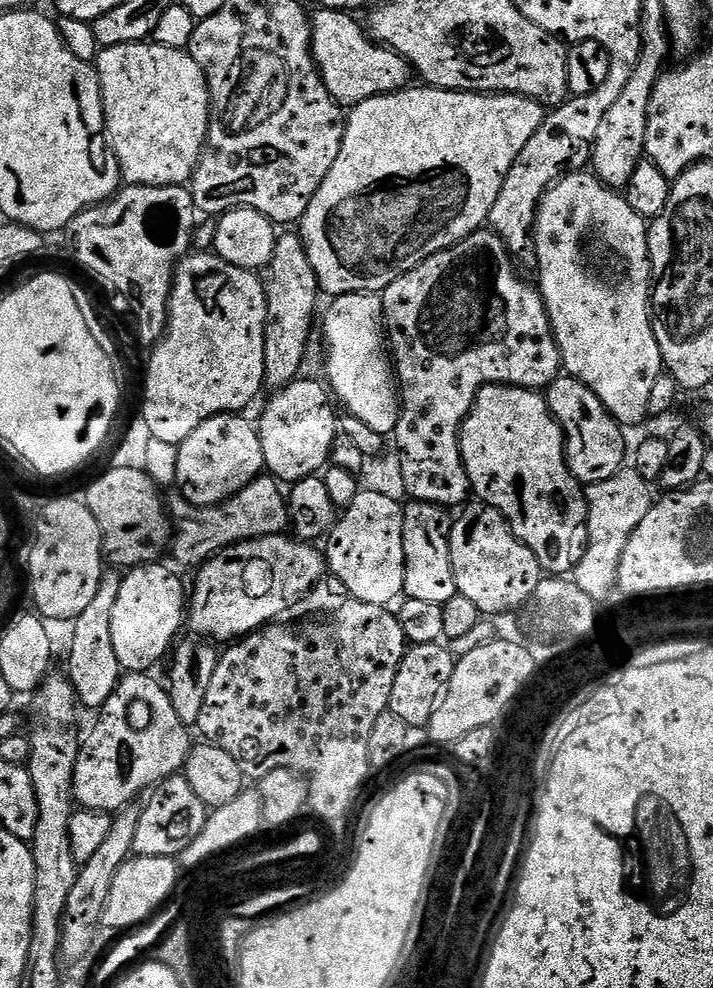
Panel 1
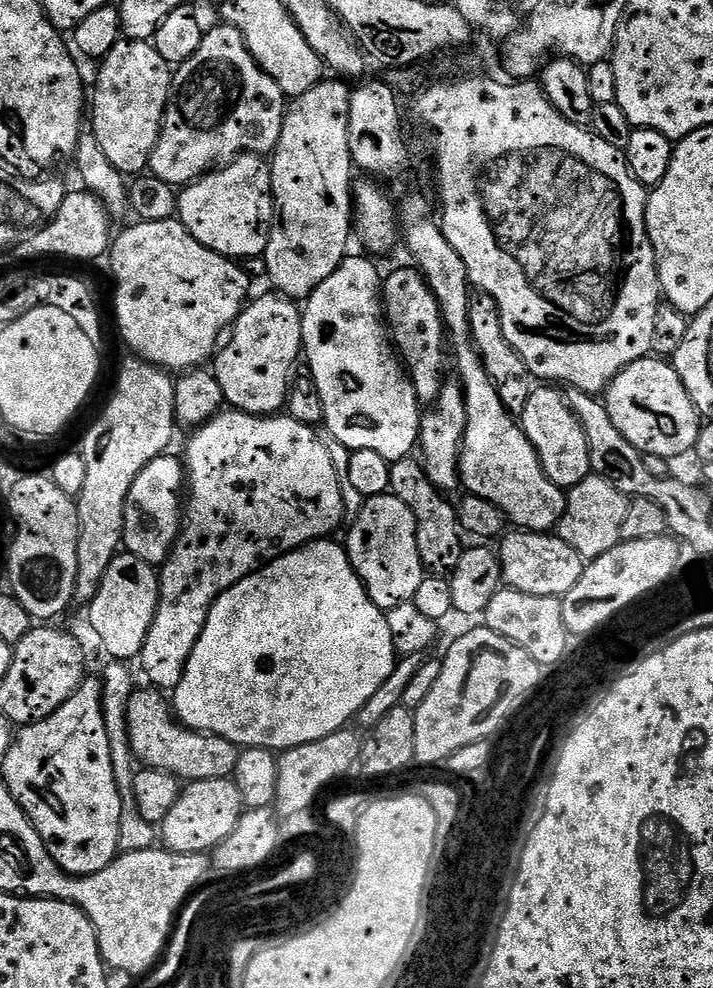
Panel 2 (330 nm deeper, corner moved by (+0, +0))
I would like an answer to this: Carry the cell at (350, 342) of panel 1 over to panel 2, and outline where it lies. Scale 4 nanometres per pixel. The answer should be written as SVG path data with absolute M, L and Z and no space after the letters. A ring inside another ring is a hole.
M352 254L345 258L338 270L334 270L334 274L330 274L330 278L326 278L326 282L322 282L322 286L318 286L307 297L302 308L302 352L322 398L324 424L329 434L347 450L375 450L382 454L382 458L395 462L411 457L417 447L422 405L416 397L412 377L408 375L385 324L382 272L380 276L379 270L368 261L371 259L367 255L359 255Z

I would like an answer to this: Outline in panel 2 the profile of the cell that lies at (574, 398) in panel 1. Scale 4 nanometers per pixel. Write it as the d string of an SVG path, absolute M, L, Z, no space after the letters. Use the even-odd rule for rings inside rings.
M533 387L530 398L526 402L526 410L518 417L518 423L524 429L528 441L534 446L550 482L567 490L589 476L592 472L592 463L586 434L572 412L571 406L568 405L565 393L555 392L552 388L555 387Z

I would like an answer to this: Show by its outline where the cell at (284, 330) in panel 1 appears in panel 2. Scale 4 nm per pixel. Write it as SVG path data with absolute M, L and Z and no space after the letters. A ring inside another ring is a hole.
M332 78L336 80L321 79L320 83L315 84L310 90L306 90L306 94L295 97L287 105L284 114L284 125L282 126L282 134L278 138L278 146L275 152L270 156L270 167L272 169L272 203L274 205L274 219L272 221L272 233L268 235L268 245L262 257L264 268L268 271L268 276L272 279L272 284L277 293L287 296L293 302L303 301L311 296L313 290L318 286L322 286L322 282L326 282L326 278L330 278L330 274L334 274L334 270L338 270L338 266L349 255L348 235L351 237L354 232L354 179L352 180L352 172L354 173L354 165L352 155L350 154L350 142L348 141L348 115L350 114L350 98L352 97L352 88L349 87L343 79Z

